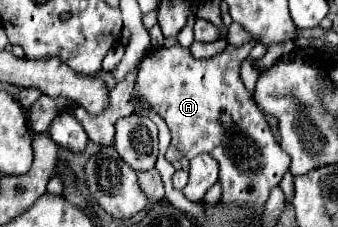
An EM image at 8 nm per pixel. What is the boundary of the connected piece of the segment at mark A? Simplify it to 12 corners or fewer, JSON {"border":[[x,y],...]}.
{"border":[[250,43],[208,60],[152,49],[134,99],[208,153],[224,201],[264,205],[288,171],[240,79]]}

